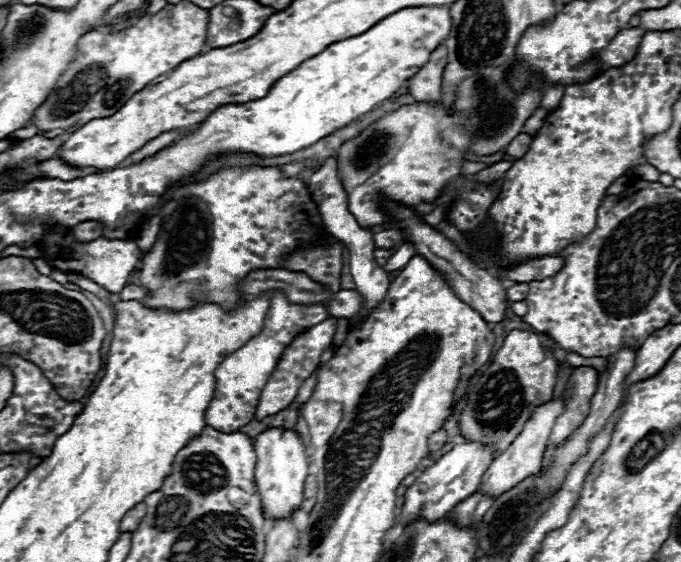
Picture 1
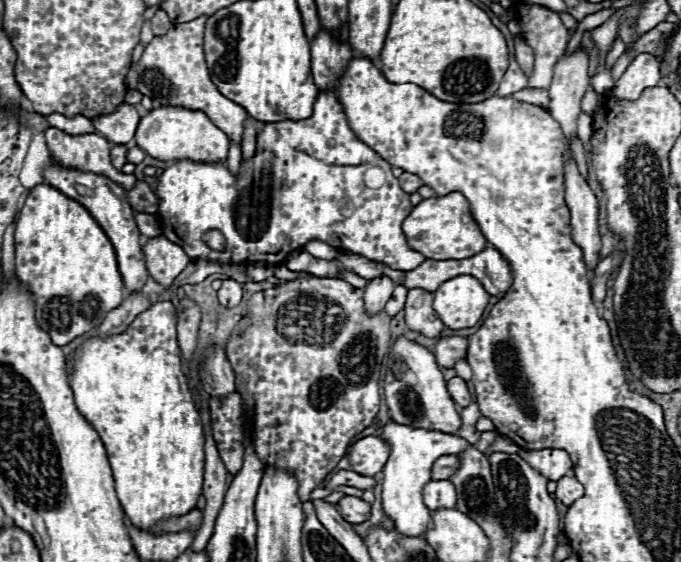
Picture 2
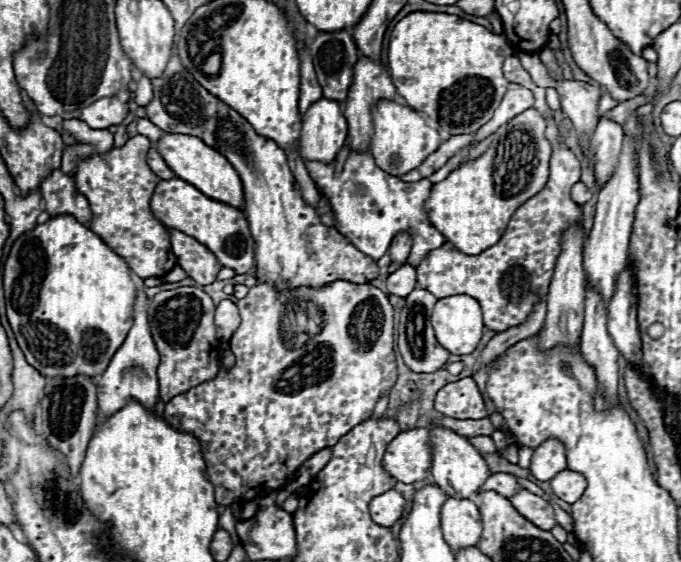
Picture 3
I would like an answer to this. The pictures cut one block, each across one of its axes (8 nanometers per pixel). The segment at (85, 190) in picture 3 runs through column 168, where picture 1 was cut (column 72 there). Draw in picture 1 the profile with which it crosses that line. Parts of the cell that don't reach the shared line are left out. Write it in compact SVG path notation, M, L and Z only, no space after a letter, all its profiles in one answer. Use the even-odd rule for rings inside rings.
M60 228L54 234L46 236L46 240L40 246L46 252L45 261L52 268L60 268L64 272L78 272L82 276L88 276L94 282L98 282L100 286L104 286L108 292L112 292L112 294L120 294L122 292L126 280L140 266L140 260L144 256L142 250L132 240L98 238L94 242L80 244L80 242L74 242L72 232L66 230L66 228Z

